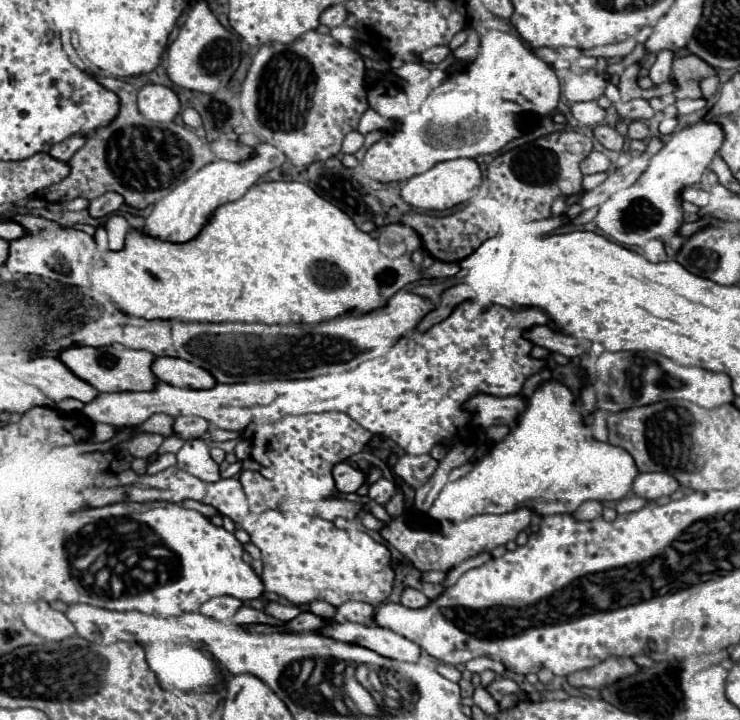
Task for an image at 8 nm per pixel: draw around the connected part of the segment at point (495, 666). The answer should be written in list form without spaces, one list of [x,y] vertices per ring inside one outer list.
[[[478,657],[478,659],[468,661],[468,663],[466,663],[466,669],[468,669],[470,673],[482,673],[482,671],[490,669],[490,671],[494,671],[496,675],[502,675],[502,673],[506,671],[502,663],[498,663],[498,661],[494,661],[494,659],[488,659],[488,657]]]

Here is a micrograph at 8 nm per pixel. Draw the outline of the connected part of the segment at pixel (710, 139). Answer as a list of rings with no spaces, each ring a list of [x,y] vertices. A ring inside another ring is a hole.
[[[698,121],[686,125],[664,143],[664,147],[650,159],[648,169],[642,177],[628,189],[618,191],[610,197],[598,211],[596,223],[602,233],[626,247],[642,247],[650,239],[662,239],[670,259],[676,257],[684,239],[678,235],[680,225],[684,223],[684,209],[680,191],[700,181],[702,173],[708,169],[710,161],[716,157],[724,141],[724,129],[716,121]]]

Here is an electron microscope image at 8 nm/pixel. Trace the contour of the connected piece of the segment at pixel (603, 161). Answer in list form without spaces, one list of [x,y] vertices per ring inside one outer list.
[[[592,151],[582,163],[580,163],[580,169],[584,175],[590,175],[590,173],[600,173],[600,171],[608,171],[610,167],[610,159],[600,153],[600,151]]]

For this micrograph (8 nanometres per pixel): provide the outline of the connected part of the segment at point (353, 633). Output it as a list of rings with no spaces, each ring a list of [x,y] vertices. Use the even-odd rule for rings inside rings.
[[[338,623],[332,627],[324,627],[320,633],[336,641],[372,649],[378,655],[396,661],[418,661],[422,657],[422,649],[416,643],[372,623]]]

